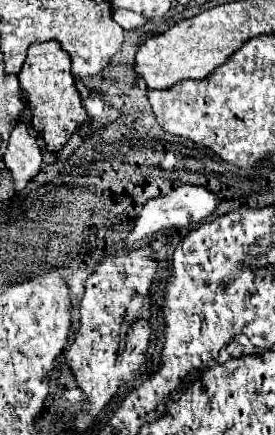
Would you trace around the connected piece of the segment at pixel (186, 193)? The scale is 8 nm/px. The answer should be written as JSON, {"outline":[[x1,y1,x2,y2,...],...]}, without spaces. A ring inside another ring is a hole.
{"outline":[[182,184,178,188,172,188,168,194,156,196,152,200,148,200,144,204,144,210,138,214,134,230,130,232,130,236,126,238,126,246,132,248,134,242,142,240,146,234,154,234,162,228,170,228,170,226,190,226,190,224,198,224,202,220,206,220,218,206,218,196,214,192,210,192,206,186,194,186,194,184]]}

